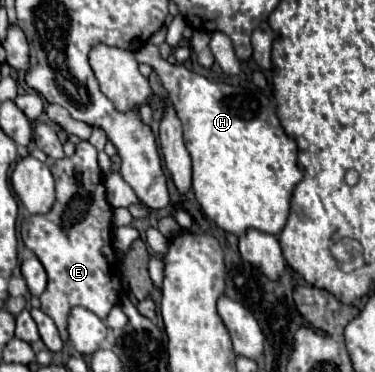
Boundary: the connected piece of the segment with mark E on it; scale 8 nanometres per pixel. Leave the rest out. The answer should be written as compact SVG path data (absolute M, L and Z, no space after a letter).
M80 141L76 145L76 151L72 157L62 157L58 161L48 159L46 165L56 181L56 203L46 215L30 215L22 221L20 233L24 239L24 245L34 251L34 255L40 259L48 273L48 287L40 295L42 311L54 319L54 323L60 329L62 341L68 341L66 331L66 317L72 307L80 305L96 313L100 319L106 319L110 309L118 303L120 291L122 291L122 279L116 273L116 253L112 249L112 227L114 227L114 209L110 207L106 199L106 187L102 179L102 169L98 165L96 149L88 141Z

